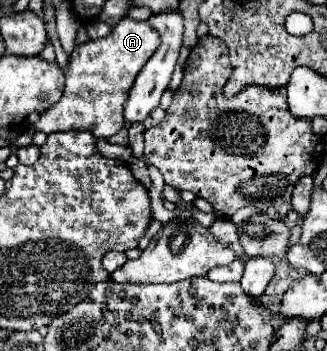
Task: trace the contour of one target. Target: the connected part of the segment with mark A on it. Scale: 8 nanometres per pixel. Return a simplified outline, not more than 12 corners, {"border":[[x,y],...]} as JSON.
{"border":[[146,22],[76,46],[44,134],[110,138],[124,100],[160,46]]}

